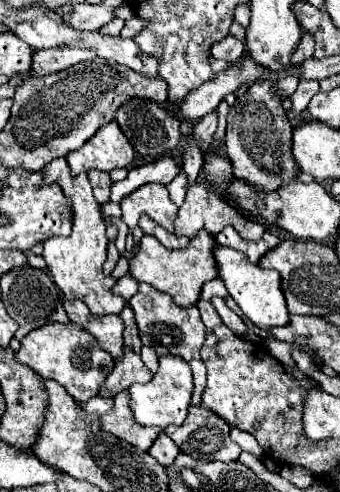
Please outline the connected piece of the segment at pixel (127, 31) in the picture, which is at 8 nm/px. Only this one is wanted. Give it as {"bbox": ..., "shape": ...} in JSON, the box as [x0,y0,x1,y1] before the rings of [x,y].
{"bbox":[122,17,146,39],"shape":[[[132,17],[130,21],[126,21],[126,27],[122,29],[122,37],[128,37],[128,39],[134,39],[136,37],[136,33],[140,33],[140,31],[144,31],[146,29],[146,19],[142,19],[142,17]]]}

